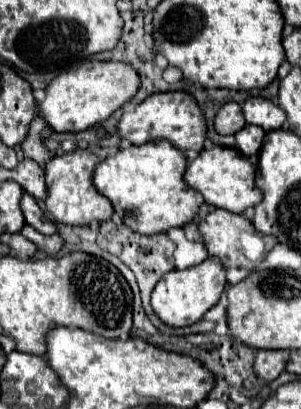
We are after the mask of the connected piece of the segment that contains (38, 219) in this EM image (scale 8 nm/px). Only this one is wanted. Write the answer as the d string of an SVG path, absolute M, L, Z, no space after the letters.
M23 194L23 198L21 198L21 212L23 212L23 216L25 216L25 222L29 224L29 226L33 226L37 232L41 232L41 234L55 234L55 222L51 222L51 220L47 220L45 218L45 214L41 212L41 208L37 206L37 202L35 202L35 198L31 198L29 194Z

